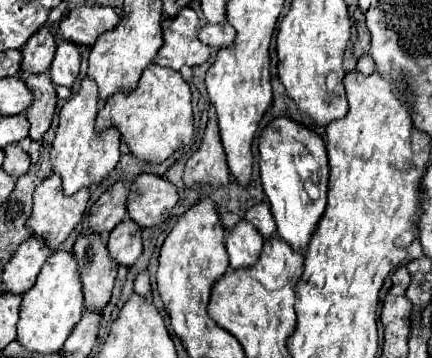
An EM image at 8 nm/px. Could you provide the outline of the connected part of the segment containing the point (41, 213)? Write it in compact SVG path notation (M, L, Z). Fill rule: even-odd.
M50 174L50 178L46 178L34 192L34 208L32 208L32 216L28 220L28 228L36 236L42 236L52 250L56 250L68 238L68 234L76 228L76 224L82 220L88 200L90 200L88 188L82 188L82 192L76 192L74 196L66 196L62 192L62 180L58 180L58 176L54 176L54 174Z

